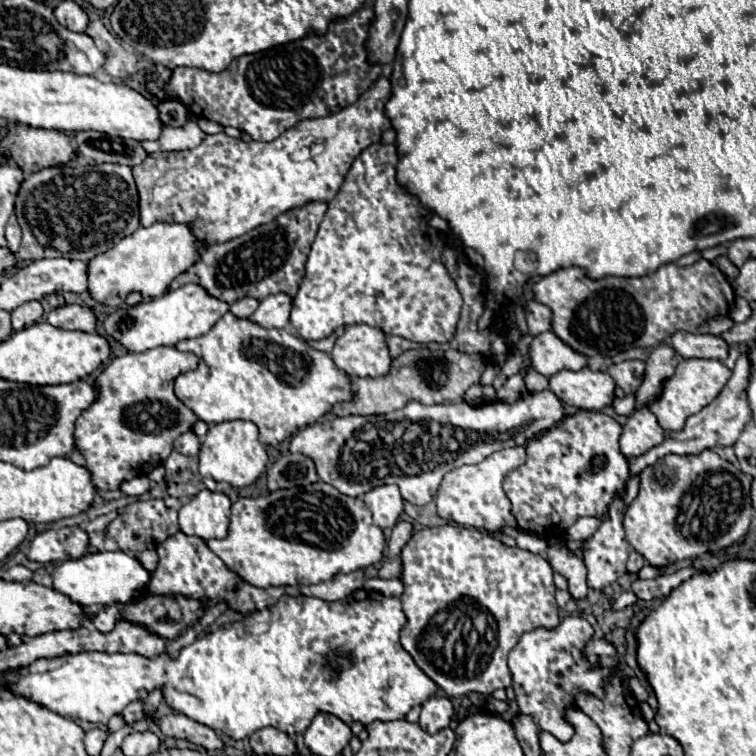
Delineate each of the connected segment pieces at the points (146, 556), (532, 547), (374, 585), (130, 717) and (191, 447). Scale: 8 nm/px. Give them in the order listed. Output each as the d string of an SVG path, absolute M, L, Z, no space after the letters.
M142 551L140 555L138 555L138 561L142 563L142 567L146 569L146 571L154 571L156 569L156 565L158 565L158 555L156 555L156 551Z
M520 531L518 537L516 537L516 543L520 549L526 549L526 551L532 551L532 553L544 553L546 551L546 541L540 539L538 535L532 535L532 533L526 533L526 531Z
M374 577L374 579L368 579L364 583L364 589L368 591L378 591L382 595L392 595L392 597L400 597L402 595L402 577L394 577L394 579L380 579L380 577Z
M136 701L136 703L130 703L122 713L120 717L126 721L126 723L134 723L134 721L140 721L144 719L144 709L142 709L142 703Z
M188 431L176 439L176 451L182 455L198 455L200 453L200 439L194 431Z

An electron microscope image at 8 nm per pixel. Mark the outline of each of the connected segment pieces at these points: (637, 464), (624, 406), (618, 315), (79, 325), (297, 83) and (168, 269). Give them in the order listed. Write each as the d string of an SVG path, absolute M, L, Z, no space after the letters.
M742 353L738 357L738 361L736 361L736 367L732 371L730 381L724 385L720 395L710 405L706 405L700 413L692 415L686 421L686 427L682 431L670 431L668 439L662 445L650 449L642 457L630 459L630 473L636 475L644 467L656 463L658 459L662 459L662 457L666 457L670 453L676 453L676 455L698 455L698 453L702 453L706 449L718 449L718 447L734 445L738 441L742 429L748 423L752 423L752 411L750 411L750 405L748 405L748 399L746 399L746 387L748 387L748 357L746 357L746 353Z
M626 395L624 399L614 399L612 403L616 415L632 415L636 411L636 405L634 405L634 395Z
M700 259L690 267L662 265L652 277L588 279L580 267L560 269L534 285L536 301L554 313L552 331L586 357L614 357L634 347L654 347L676 331L698 333L706 321L726 315L728 303L716 277L716 267Z
M64 305L64 307L50 311L48 323L54 325L54 327L60 327L60 329L76 329L76 331L94 333L98 319L96 319L96 315L90 307Z
M364 5L352 17L332 21L326 35L310 35L268 51L242 55L220 73L178 67L172 73L172 95L196 117L236 127L256 141L272 141L302 119L324 117L356 103L380 77L380 67L368 63L364 49L372 17L372 7Z
M154 223L152 227L140 227L132 235L124 237L116 247L96 255L96 259L88 263L90 295L110 307L124 305L128 293L134 291L148 299L162 297L170 283L190 269L202 253L204 247L188 223Z

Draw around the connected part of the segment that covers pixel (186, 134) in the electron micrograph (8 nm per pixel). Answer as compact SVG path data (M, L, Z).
M194 115L188 117L184 127L164 127L164 135L156 141L144 141L142 147L146 153L158 153L158 151L184 151L198 147L206 133L198 127L198 121Z

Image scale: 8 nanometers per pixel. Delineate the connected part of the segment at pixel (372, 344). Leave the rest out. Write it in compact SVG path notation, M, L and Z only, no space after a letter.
M364 323L346 327L332 349L332 359L350 377L382 377L392 367L384 331Z

